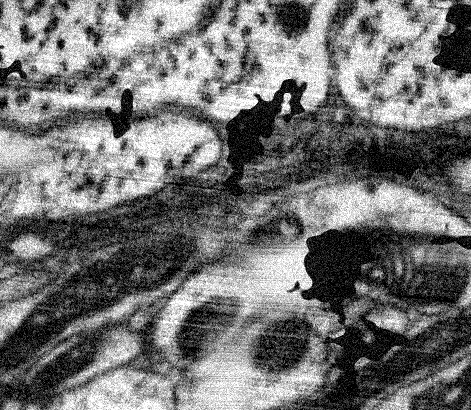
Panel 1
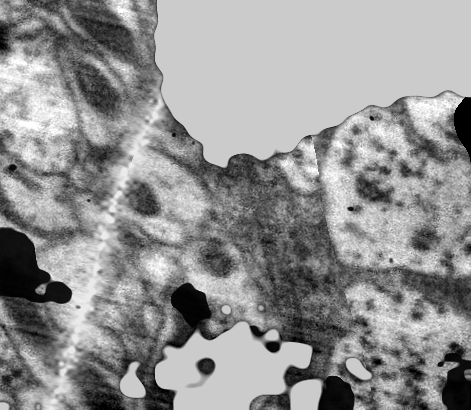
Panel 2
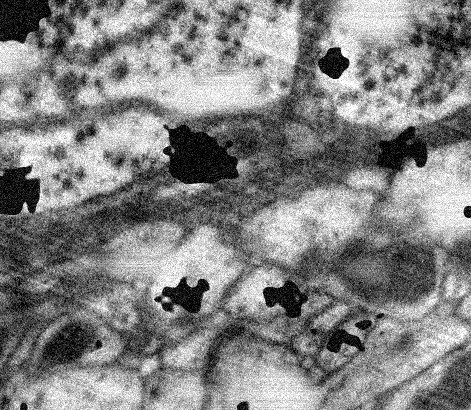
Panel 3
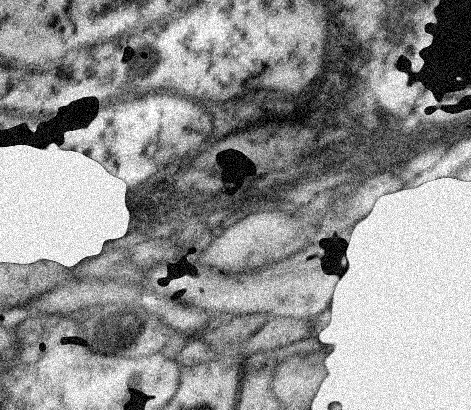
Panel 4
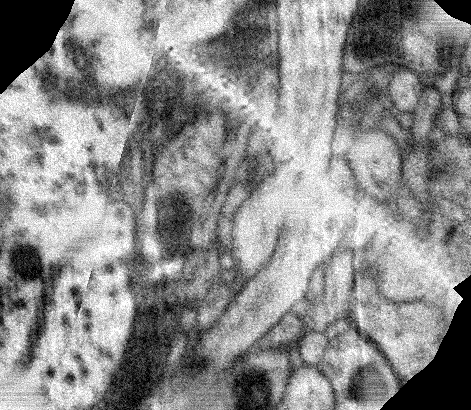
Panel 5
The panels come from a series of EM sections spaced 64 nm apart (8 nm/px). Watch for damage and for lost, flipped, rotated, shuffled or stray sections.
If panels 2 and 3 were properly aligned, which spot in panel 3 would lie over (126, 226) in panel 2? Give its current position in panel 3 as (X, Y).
(218, 324)

